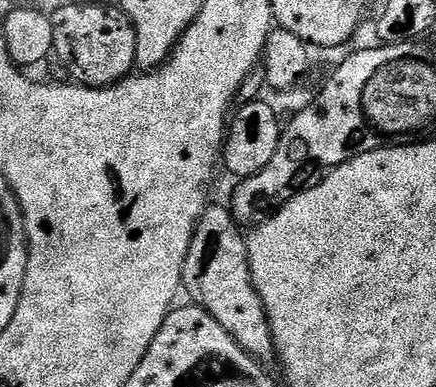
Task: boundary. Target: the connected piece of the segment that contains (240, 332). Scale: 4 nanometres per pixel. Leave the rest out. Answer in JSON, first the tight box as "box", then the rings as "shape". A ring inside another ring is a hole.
{"box":[182,204,276,363],"shape":[[[207,204],[184,259],[182,283],[185,296],[187,293],[193,304],[208,311],[208,315],[212,315],[212,319],[216,319],[216,323],[220,323],[220,327],[224,327],[224,331],[228,331],[228,335],[232,335],[232,339],[248,351],[248,355],[270,363],[276,357],[274,336],[266,308],[254,286],[246,238],[243,226],[239,225],[225,204]]]}

